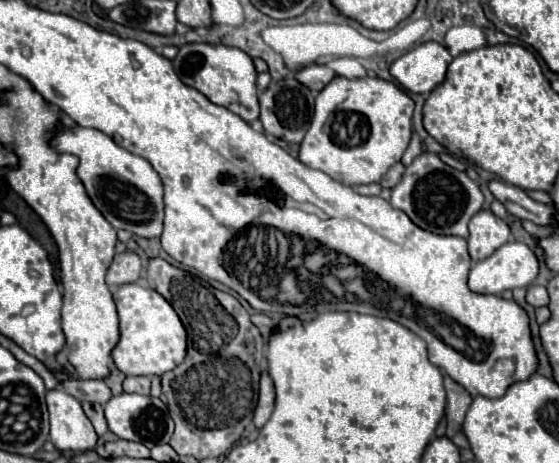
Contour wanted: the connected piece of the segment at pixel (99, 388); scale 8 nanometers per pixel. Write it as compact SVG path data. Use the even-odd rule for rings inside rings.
M63 380L59 388L77 400L89 400L97 404L107 404L113 396L103 380Z

